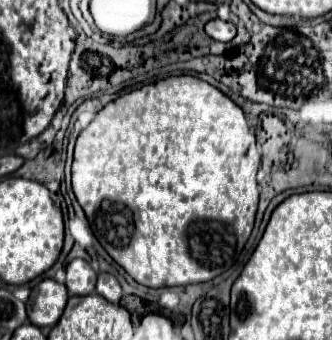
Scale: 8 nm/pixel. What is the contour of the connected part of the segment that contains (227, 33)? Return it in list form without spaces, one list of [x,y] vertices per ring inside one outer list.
[[[212,19],[206,23],[206,33],[216,39],[216,41],[232,41],[232,37],[236,35],[236,27],[230,21],[222,21],[222,19]]]

